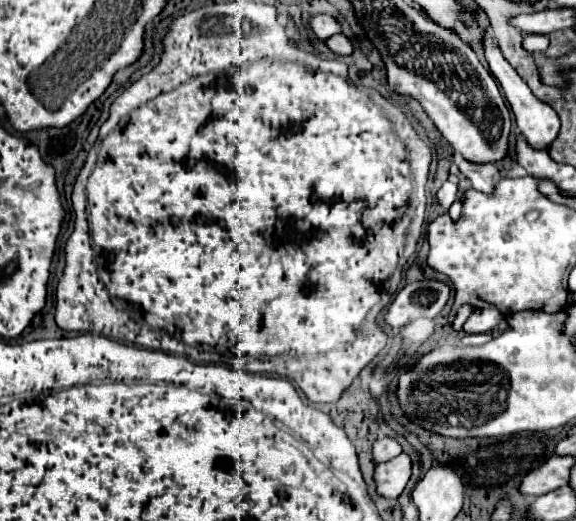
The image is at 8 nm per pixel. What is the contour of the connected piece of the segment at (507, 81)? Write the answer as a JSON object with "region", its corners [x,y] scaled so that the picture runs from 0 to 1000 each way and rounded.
{"region":[[[845,60],[842,63],[842,113],[849,121],[849,132],[852,140],[859,144],[859,152],[870,159],[870,171],[877,179],[877,190],[884,194],[887,202],[887,213],[894,217],[894,232],[898,232],[898,244],[901,244],[901,255],[908,255],[911,271],[925,282],[925,286],[953,286],[957,274],[967,267],[970,259],[970,225],[967,217],[953,205],[953,202],[943,202],[943,194],[936,194],[922,171],[915,171],[911,155],[894,140],[894,132],[887,132],[887,125],[877,117],[877,109],[870,106],[866,90],[856,83],[856,71],[852,63]]]}

